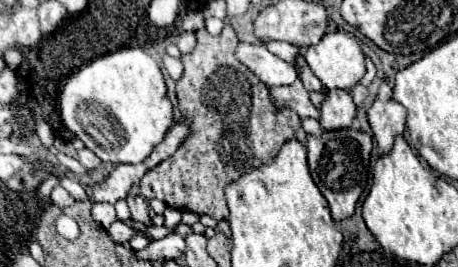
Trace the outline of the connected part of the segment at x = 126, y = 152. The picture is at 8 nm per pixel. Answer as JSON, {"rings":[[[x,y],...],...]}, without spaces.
{"rings":[[[125,47],[81,67],[61,93],[61,119],[105,163],[141,163],[161,143],[173,121],[163,73],[141,47]]]}

